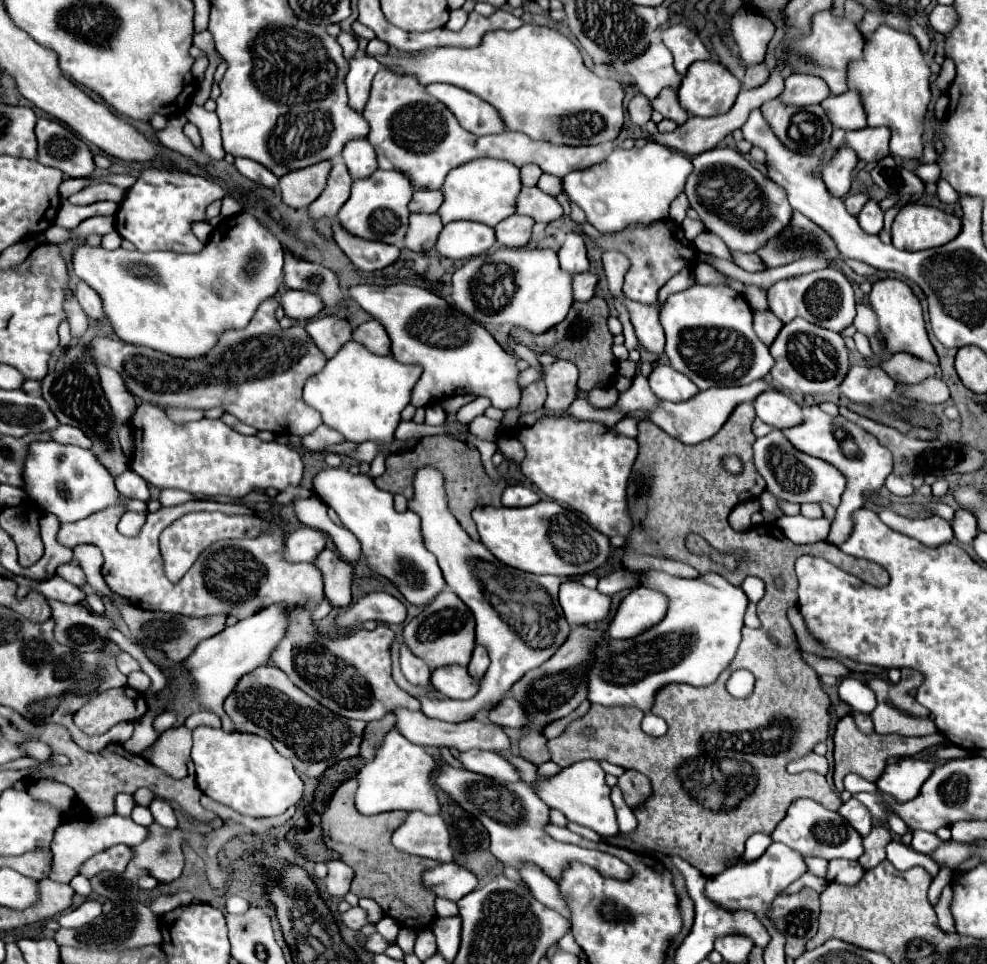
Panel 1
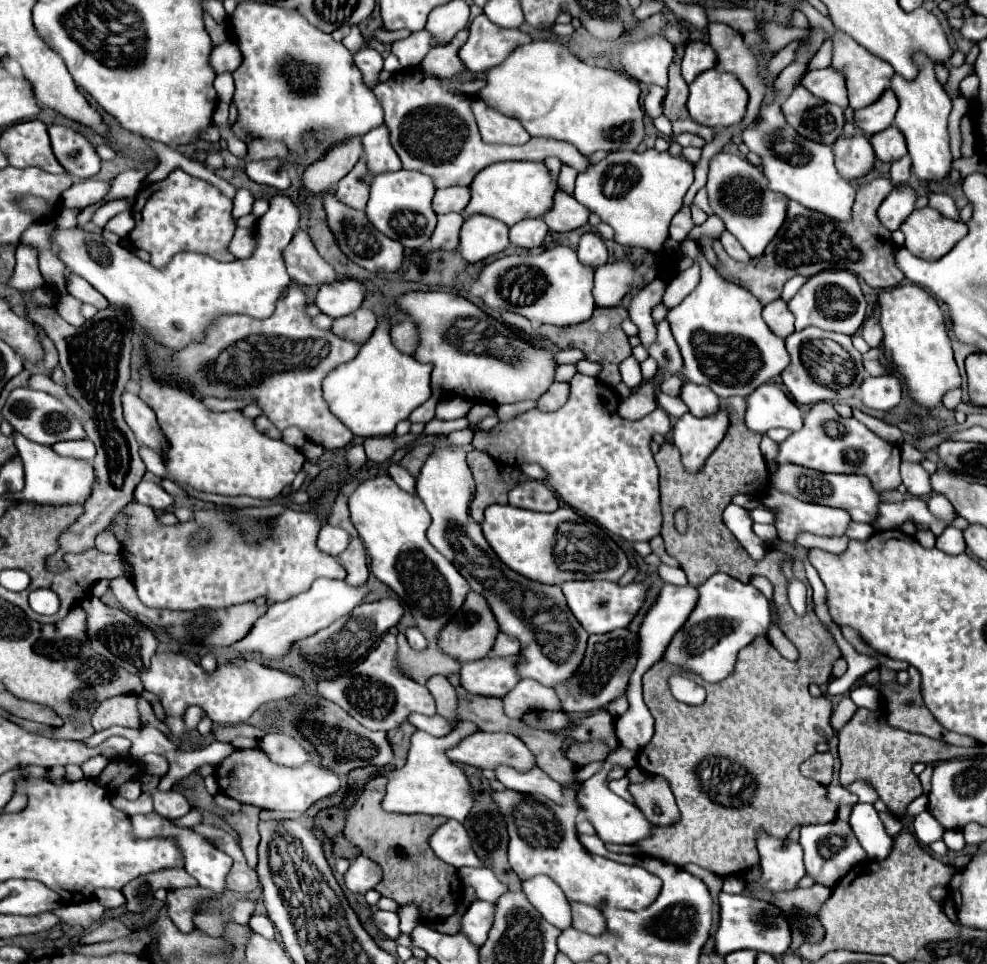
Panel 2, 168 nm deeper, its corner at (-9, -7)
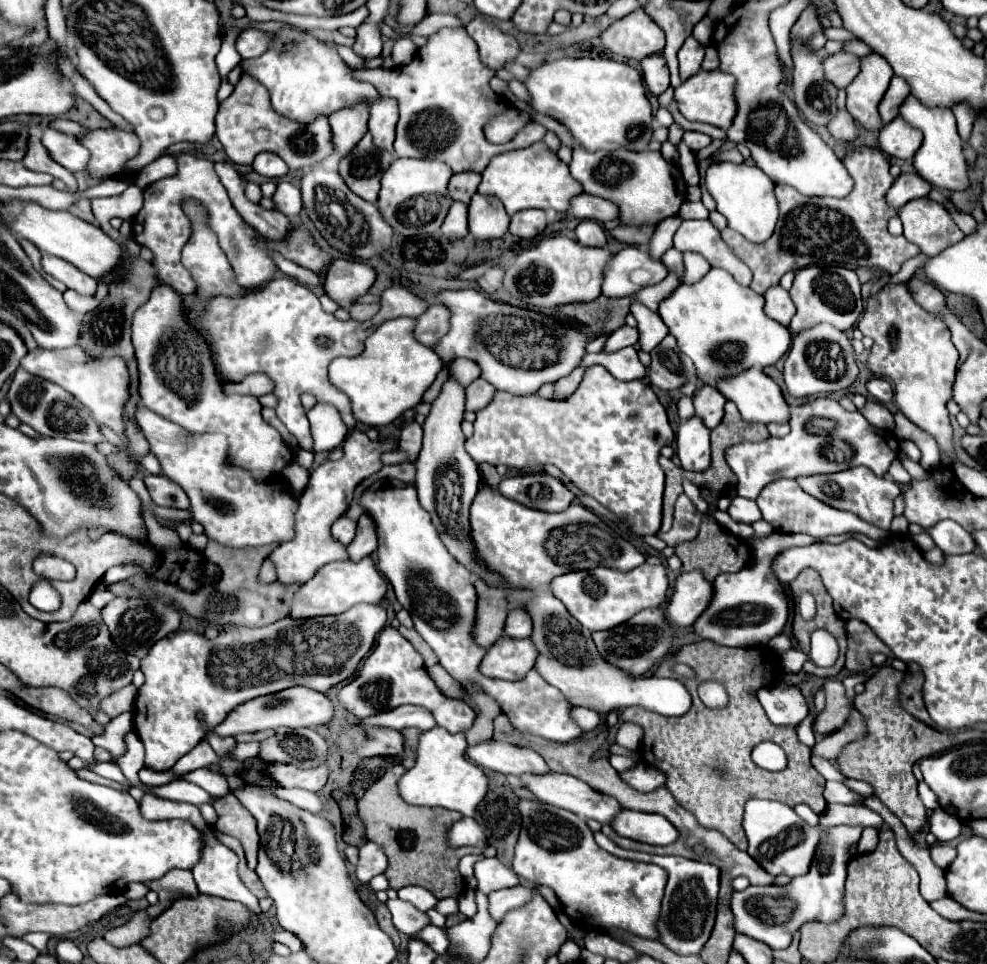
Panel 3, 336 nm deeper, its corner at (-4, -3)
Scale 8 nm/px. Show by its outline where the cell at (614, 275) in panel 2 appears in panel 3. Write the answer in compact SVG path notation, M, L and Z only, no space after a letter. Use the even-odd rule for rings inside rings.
M627 246L613 254L603 270L601 294L607 298L621 298L637 294L645 286L623 286L623 284L659 284L667 276L663 262L651 260L645 246Z

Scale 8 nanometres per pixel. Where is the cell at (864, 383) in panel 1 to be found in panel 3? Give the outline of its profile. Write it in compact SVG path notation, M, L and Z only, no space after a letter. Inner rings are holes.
M871 378L865 386L867 386L867 392L871 394L873 400L877 400L877 402L881 402L881 404L891 402L891 398L893 398L893 388L891 388L891 384L889 384L885 378Z

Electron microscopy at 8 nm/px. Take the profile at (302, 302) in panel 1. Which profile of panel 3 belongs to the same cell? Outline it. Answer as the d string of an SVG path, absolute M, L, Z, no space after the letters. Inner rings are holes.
M337 258L329 266L323 282L323 290L341 308L347 308L365 296L375 282L375 270L369 264Z

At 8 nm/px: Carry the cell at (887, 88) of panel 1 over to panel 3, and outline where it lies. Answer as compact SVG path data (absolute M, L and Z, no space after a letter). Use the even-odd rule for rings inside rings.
M907 96L905 102L899 108L899 116L909 126L917 128L923 134L921 148L913 156L913 168L917 170L917 174L921 178L925 178L927 182L935 184L937 188L965 190L969 186L969 180L967 180L967 164L965 164L963 154L961 154L963 146L961 146L959 134L957 134L953 112L949 108L943 108L943 106L929 108L923 102L919 102L915 96Z

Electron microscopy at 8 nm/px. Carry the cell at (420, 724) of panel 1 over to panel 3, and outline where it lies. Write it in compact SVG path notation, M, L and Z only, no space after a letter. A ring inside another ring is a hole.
M481 740L465 750L467 758L481 768L489 768L501 774L545 774L551 772L545 760L531 748L521 748L503 740Z

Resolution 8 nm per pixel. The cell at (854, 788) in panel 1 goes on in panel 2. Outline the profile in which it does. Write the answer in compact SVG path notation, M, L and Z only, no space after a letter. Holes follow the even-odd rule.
M828 786L826 790L828 790L826 796L830 796L832 802L838 804L838 806L854 806L858 803L858 796L852 794L852 792L848 792L848 790L842 788L842 786Z

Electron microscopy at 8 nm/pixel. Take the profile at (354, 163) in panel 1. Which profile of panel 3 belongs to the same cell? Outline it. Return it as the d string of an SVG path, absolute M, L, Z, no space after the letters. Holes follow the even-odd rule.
M379 98L369 106L369 132L373 136L373 144L379 150L393 152L395 124L397 124L397 102Z

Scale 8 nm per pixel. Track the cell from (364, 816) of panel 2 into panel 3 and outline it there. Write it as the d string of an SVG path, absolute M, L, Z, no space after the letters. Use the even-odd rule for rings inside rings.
M401 764L391 766L371 788L367 788L363 798L359 798L357 816L365 826L365 834L387 854L389 866L385 870L385 876L393 890L401 890L411 884L433 892L439 900L457 898L465 890L465 882L457 870L457 862L465 854L481 854L481 850L449 850L449 846L445 846L445 830L451 826L453 820L461 818L461 814L445 808L409 806L397 794L397 778L401 778L401 774L405 774L405 768Z

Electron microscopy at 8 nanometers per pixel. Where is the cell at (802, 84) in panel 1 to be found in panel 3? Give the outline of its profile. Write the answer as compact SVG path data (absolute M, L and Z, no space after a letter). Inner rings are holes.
M837 52L823 60L823 70L825 70L825 78L835 88L841 90L847 88L853 82L853 78L859 74L859 58L847 52Z

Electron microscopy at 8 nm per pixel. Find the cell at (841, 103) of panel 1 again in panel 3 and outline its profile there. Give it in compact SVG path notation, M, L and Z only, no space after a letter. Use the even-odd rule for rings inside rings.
M893 76L891 78L891 84L879 104L879 116L881 116L881 122L883 124L889 124L895 116L897 116L897 110L901 106L901 102L909 96L909 86L903 78L897 78Z

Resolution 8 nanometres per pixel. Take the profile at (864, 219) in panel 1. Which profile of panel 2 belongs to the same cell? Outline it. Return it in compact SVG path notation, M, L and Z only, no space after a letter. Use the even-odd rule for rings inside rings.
M906 184L906 186L894 186L894 190L888 194L888 198L882 202L880 210L878 210L878 218L880 222L888 228L888 230L898 230L900 224L910 216L910 212L914 210L916 204L916 190Z

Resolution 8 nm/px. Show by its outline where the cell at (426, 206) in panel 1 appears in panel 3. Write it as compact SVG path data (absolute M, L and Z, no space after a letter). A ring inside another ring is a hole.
M455 174L455 176L451 176L451 180L447 184L449 196L455 202L469 204L469 200L475 194L479 182L481 182L481 174Z

